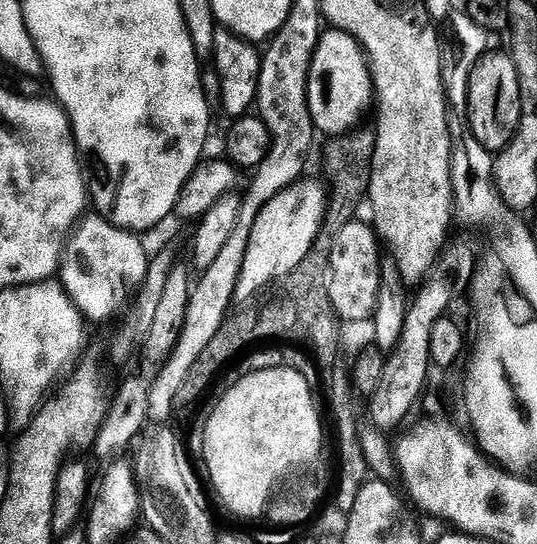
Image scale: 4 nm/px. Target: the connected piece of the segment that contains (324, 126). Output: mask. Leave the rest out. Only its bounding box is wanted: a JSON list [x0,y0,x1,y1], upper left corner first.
[306,29,375,135]

